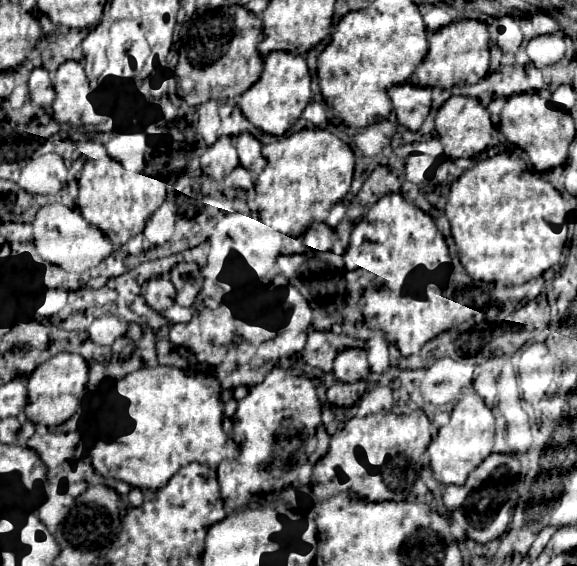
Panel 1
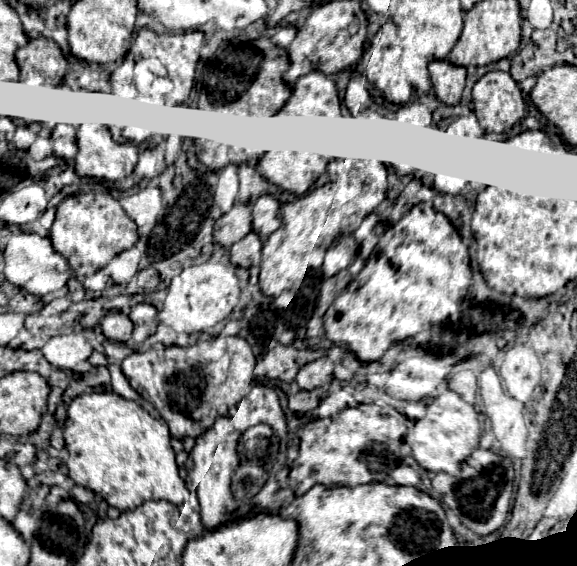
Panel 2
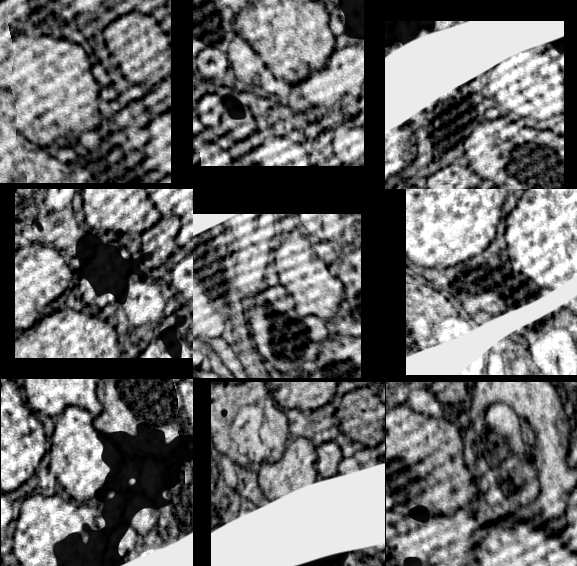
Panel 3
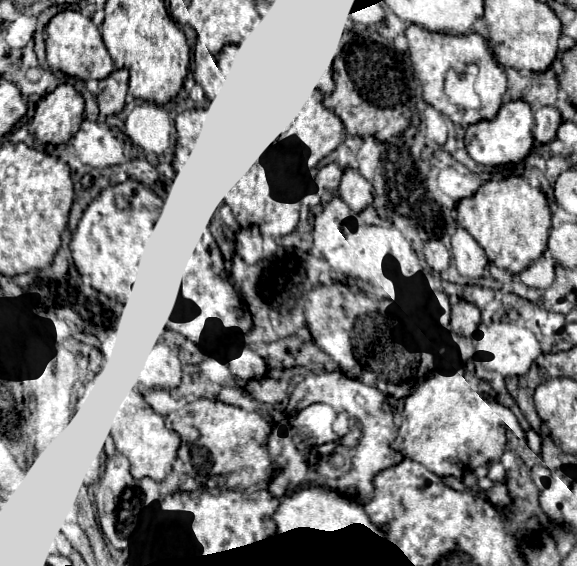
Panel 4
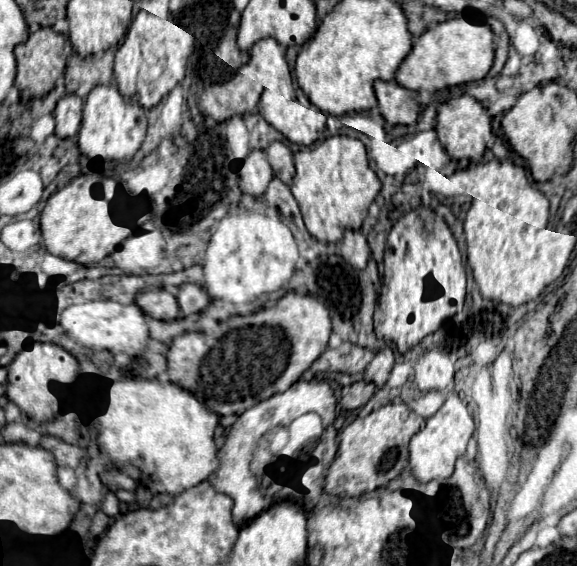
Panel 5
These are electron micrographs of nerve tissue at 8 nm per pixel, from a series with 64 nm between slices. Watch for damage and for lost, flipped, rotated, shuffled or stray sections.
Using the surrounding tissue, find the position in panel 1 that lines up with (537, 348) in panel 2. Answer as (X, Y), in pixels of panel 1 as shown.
(553, 352)

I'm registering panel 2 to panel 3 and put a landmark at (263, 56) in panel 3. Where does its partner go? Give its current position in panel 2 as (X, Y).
(105, 261)

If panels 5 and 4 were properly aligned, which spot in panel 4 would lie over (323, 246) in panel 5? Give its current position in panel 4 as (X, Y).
(286, 241)

